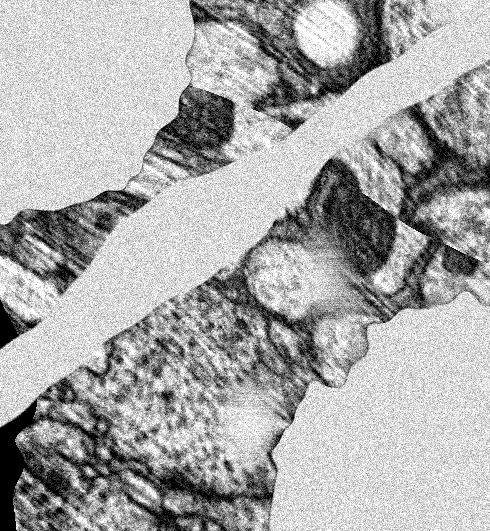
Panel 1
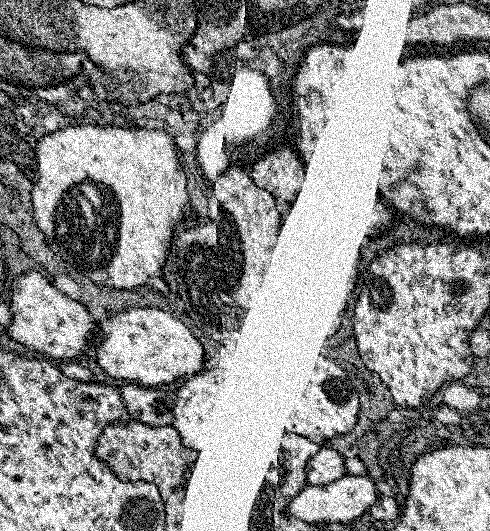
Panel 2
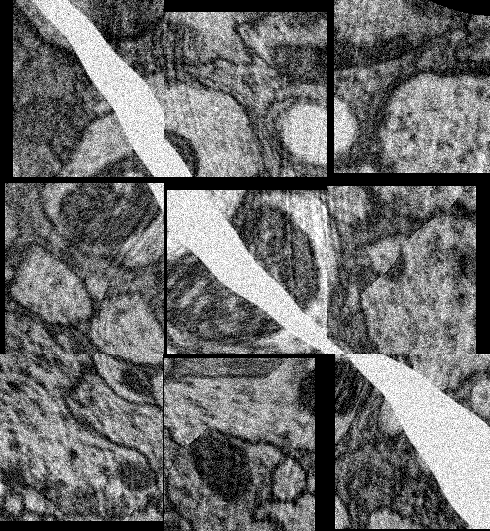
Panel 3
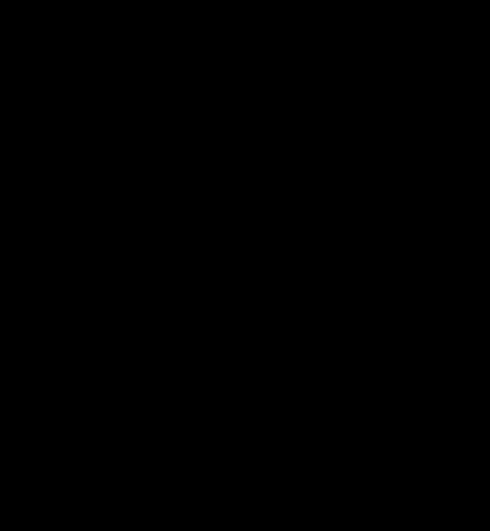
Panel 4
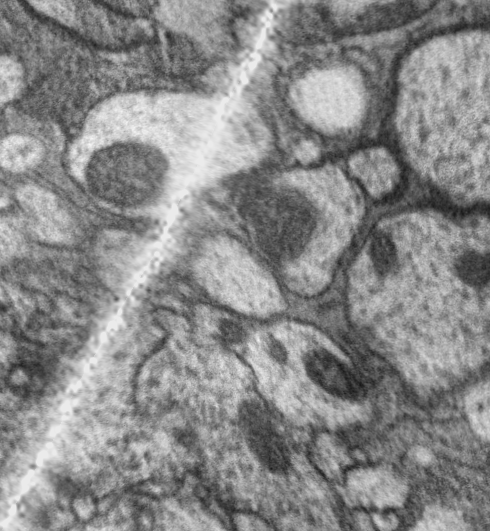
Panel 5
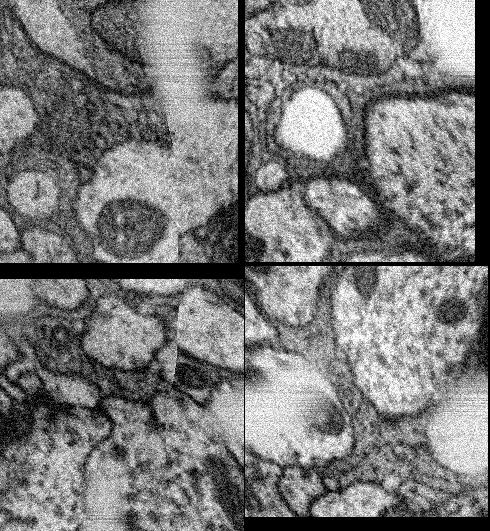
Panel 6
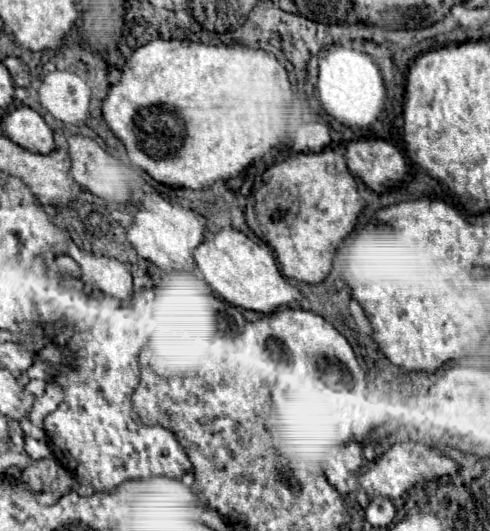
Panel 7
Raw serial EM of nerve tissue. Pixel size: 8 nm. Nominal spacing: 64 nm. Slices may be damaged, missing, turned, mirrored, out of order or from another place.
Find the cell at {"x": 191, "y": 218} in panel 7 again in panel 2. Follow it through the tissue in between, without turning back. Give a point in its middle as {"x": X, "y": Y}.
{"x": 41, "y": 319}

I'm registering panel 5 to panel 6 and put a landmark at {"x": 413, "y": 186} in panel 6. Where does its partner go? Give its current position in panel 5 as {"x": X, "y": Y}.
{"x": 428, "y": 132}

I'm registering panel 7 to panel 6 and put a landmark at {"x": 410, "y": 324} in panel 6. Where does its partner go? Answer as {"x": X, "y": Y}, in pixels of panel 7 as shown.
{"x": 438, "y": 283}

